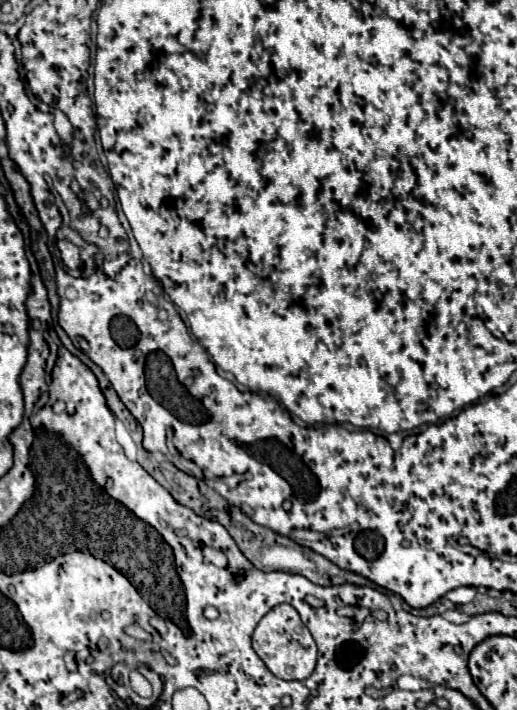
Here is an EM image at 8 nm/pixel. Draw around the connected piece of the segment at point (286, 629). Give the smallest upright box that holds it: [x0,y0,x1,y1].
[252,605,316,679]

